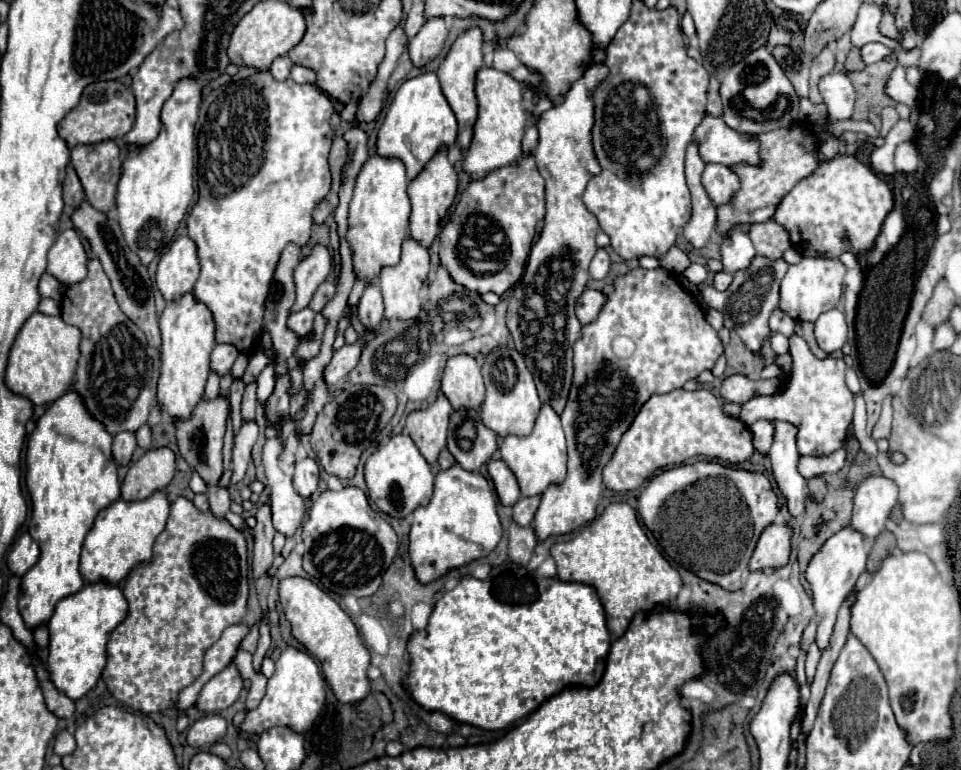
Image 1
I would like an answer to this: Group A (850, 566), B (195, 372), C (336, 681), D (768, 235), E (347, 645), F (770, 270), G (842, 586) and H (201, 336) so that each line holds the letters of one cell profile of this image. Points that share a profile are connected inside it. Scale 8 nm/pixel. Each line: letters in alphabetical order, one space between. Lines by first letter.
A G
B H
C E
D
F

